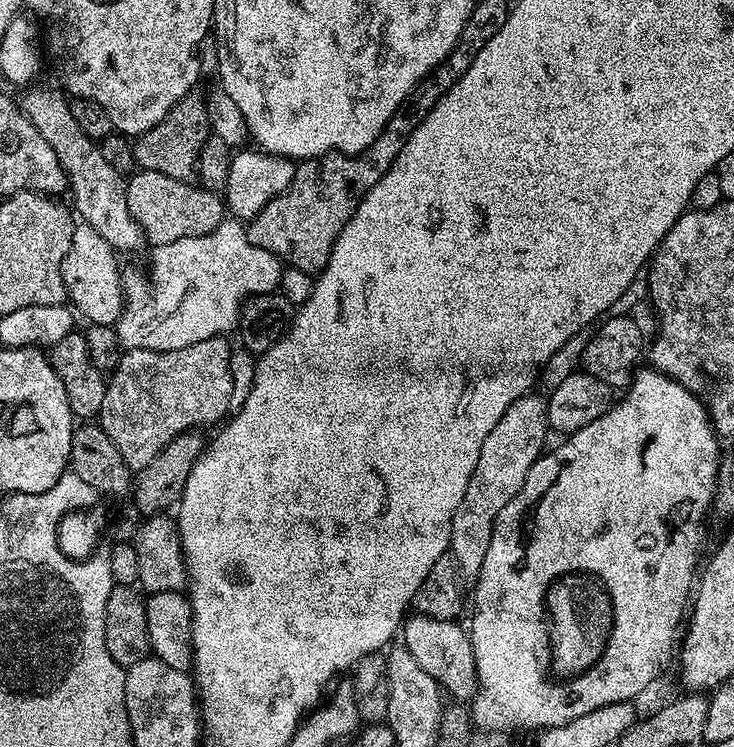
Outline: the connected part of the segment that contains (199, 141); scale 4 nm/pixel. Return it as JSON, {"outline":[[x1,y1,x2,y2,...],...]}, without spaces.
{"outline":[[189,95,171,108,162,122,135,137,135,163,143,170,154,170,170,178,191,181,197,175,199,154,210,135,208,110,203,99]]}

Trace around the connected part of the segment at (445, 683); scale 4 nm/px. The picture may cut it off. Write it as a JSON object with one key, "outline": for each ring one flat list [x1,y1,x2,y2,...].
{"outline":[[409,615,402,624,402,644,410,650,410,654,414,654,414,662,418,662,418,666,422,666,422,670,426,670,426,674,430,674,430,678,434,678,447,695,449,692,450,695,468,702,476,695,478,687,476,663,472,637,458,625,456,620,436,620,432,616]]}

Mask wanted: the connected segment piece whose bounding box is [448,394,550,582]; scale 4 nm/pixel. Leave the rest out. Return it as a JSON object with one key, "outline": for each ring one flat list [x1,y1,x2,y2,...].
{"outline":[[529,394,515,400,510,410,498,418,498,426,486,434,474,474,470,474,466,494,462,494,462,502,458,502,458,510,454,510,452,515,448,546,457,573,465,581,472,582,479,577,482,562,486,562,486,550,490,547,492,527,496,525,498,514,502,514,502,506,506,506,506,502,522,490,522,482,526,482,530,466,534,466,536,459,545,451,544,443,550,437,548,401,543,395,536,395]]}

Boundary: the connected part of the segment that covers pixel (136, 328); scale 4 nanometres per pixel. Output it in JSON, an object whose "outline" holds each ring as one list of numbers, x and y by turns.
{"outline":[[225,218,217,228,210,234,205,236,195,236,194,238,178,238,178,242,170,242,169,244,158,244,151,249,152,265,148,268,148,280,143,280,140,276,123,277,124,282,124,309,120,315,120,319,116,321,114,327,118,338,120,339,121,349,141,348,142,350,158,350,165,352,166,350,182,350,182,346,194,346,194,342,202,342,206,338,214,338,215,336,224,336,228,331,237,327,238,321,242,315,242,305,245,300,253,296,265,296,267,292,276,292,280,286,280,273,282,271,282,261,276,256,271,256,266,250,262,250,262,246,254,246,254,242,250,242,247,227,239,219]]}

